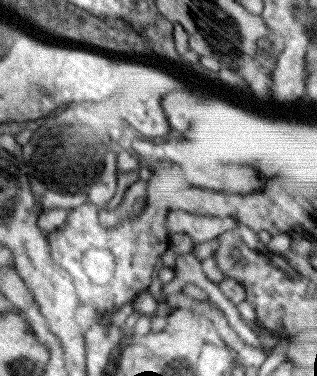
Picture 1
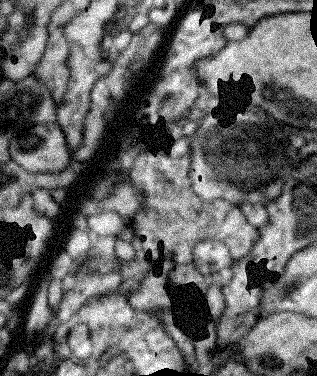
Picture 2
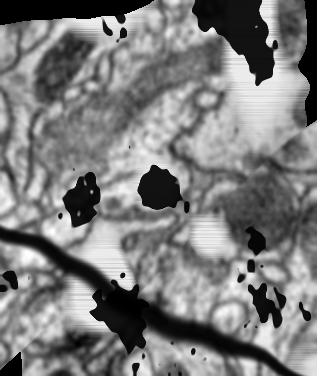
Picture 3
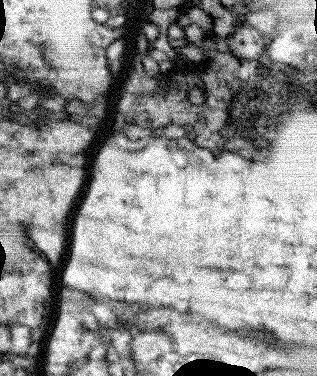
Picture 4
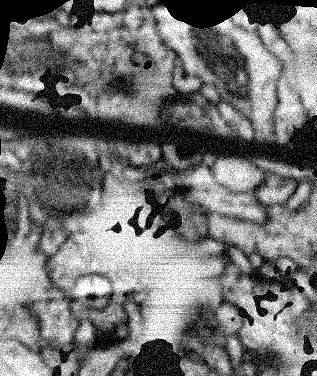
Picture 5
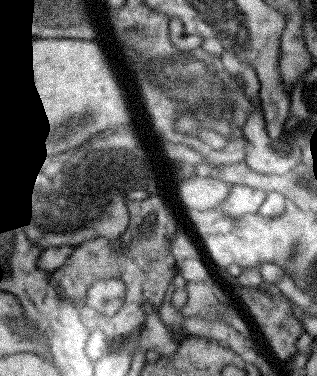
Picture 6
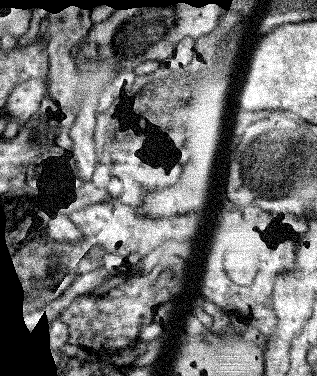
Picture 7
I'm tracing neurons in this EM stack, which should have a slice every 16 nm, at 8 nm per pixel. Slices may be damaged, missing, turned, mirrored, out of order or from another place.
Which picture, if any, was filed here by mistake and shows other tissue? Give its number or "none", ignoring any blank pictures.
4

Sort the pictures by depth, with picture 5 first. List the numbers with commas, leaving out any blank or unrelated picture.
5, 2, 6, 3, 1, 7

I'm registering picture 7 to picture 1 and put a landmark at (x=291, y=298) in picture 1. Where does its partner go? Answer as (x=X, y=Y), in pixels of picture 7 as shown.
(x=97, y=316)

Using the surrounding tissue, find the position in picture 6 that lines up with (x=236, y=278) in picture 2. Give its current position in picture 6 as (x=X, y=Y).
(x=76, y=318)

